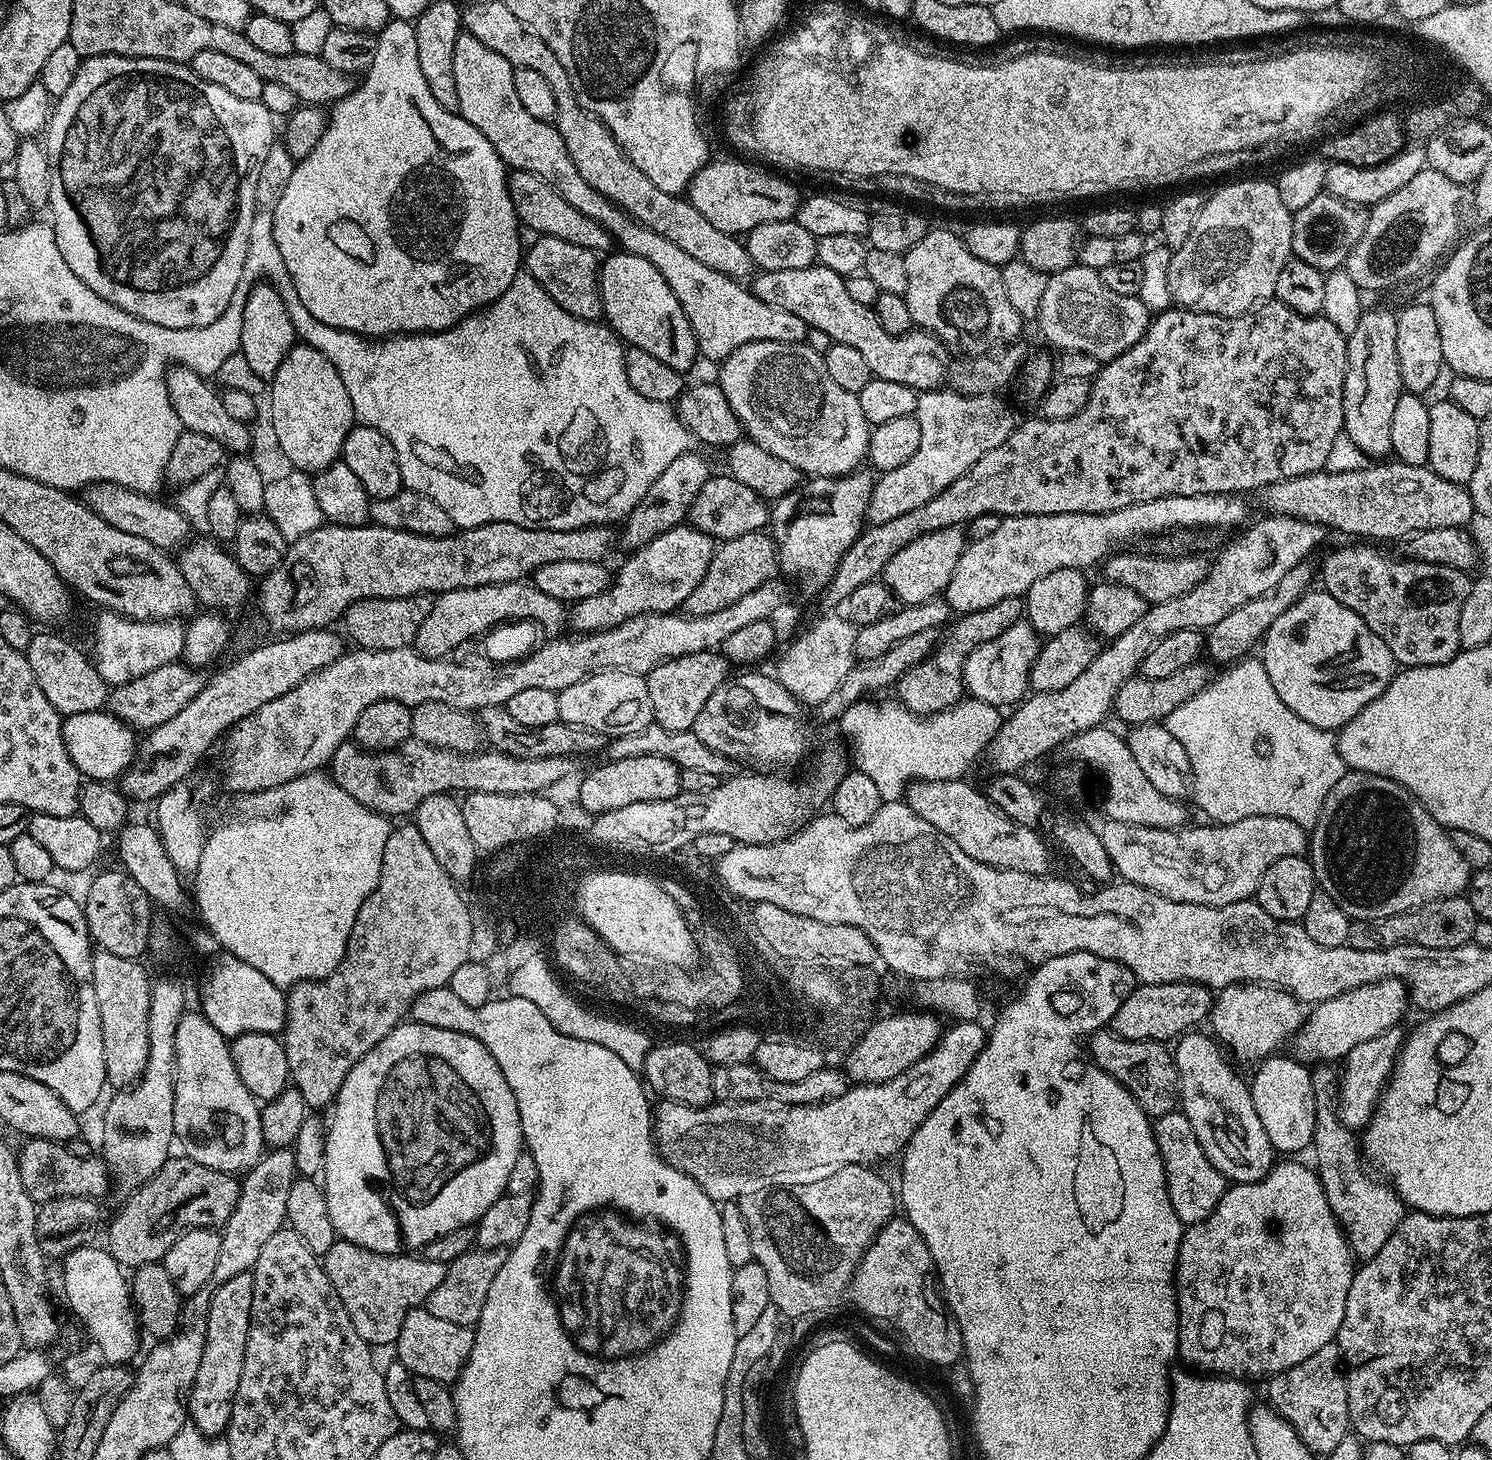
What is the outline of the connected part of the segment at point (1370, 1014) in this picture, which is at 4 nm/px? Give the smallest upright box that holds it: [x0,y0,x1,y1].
[1294,976,1410,1062]

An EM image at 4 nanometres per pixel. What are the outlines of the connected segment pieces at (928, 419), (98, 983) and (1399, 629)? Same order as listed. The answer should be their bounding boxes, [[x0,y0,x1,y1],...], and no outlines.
[[868,390,1018,524],[92,950,152,1090],[1318,542,1472,668]]

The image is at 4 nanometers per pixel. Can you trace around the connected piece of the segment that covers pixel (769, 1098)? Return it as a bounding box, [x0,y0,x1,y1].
[712,1063,850,1104]

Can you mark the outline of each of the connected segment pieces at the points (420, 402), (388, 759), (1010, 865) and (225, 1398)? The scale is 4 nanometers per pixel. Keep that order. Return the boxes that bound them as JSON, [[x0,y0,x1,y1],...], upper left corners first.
[[243,216,694,530],[330,739,573,818],[906,778,1052,876],[186,1272,254,1438]]

